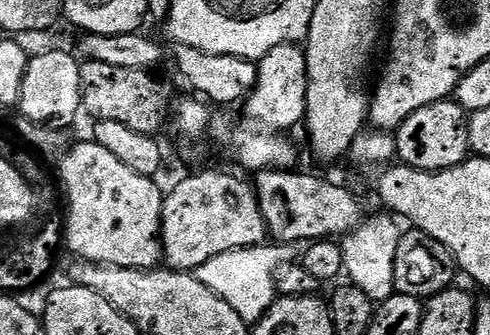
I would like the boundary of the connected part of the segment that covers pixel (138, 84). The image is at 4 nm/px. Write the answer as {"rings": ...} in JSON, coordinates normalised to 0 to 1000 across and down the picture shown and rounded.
{"rings":[[[173,179],[161,209],[161,257],[165,260],[165,319],[171,343],[190,346],[192,361],[251,364],[251,376],[267,376],[267,388],[284,388],[284,400],[320,406],[335,370],[343,373],[349,337],[357,322],[353,263],[337,239],[318,239],[304,209],[251,209],[251,197],[218,197],[218,185]]]}

